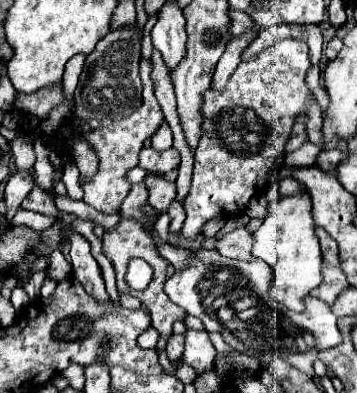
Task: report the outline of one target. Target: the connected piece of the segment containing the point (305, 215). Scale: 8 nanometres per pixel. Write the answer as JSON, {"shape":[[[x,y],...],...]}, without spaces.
{"shape":[[[308,191],[300,195],[280,197],[270,205],[268,217],[254,231],[254,257],[266,261],[272,267],[272,297],[280,305],[288,305],[290,311],[304,311],[304,297],[312,289],[322,285],[322,251],[314,233],[312,201]]]}

